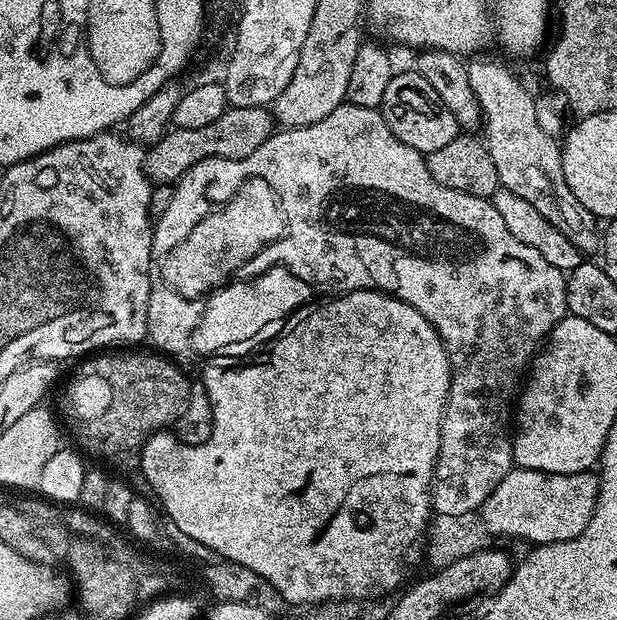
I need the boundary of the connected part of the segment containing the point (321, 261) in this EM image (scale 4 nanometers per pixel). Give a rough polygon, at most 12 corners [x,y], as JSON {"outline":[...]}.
{"outline":[[347,102],[190,166],[153,257],[251,176],[336,294],[412,304],[452,381],[438,515],[514,467],[565,273]]}

